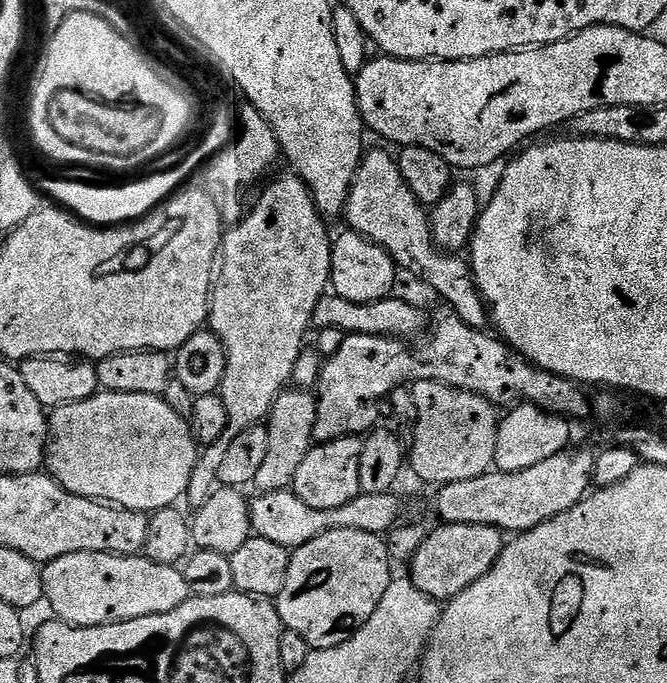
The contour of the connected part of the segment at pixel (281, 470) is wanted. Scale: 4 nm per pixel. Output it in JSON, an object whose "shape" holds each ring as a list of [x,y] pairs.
{"shape":[[[285,390],[274,402],[272,413],[266,421],[270,446],[254,481],[255,487],[260,487],[261,493],[291,489],[294,474],[298,474],[298,466],[302,466],[302,458],[306,458],[306,454],[314,446],[312,435],[316,421],[316,401],[317,397],[311,391]]]}

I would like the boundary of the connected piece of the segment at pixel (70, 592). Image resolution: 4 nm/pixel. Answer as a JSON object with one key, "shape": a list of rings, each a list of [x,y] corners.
{"shape":[[[105,552],[66,554],[43,565],[44,600],[52,607],[51,615],[75,628],[93,628],[117,624],[134,618],[166,614],[190,593],[179,567],[159,564],[143,554],[115,556]]]}

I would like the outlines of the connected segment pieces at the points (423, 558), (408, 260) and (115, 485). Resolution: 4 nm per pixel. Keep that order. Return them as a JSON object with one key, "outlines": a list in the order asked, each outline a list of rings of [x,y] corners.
{"outlines":[[[[445,524],[429,531],[426,542],[418,546],[410,561],[410,579],[422,594],[426,594],[437,602],[454,599],[462,590],[474,586],[482,574],[486,574],[498,562],[506,543],[505,533],[490,525],[477,524]]],[[[369,151],[364,159],[360,162],[360,169],[356,172],[356,177],[352,183],[352,189],[348,195],[348,207],[346,209],[347,227],[351,231],[359,232],[368,240],[373,240],[378,246],[383,248],[392,255],[392,261],[395,262],[397,269],[409,272],[412,276],[417,276],[424,284],[429,284],[438,295],[444,299],[443,303],[456,313],[466,326],[471,328],[487,329],[490,324],[490,313],[488,305],[480,297],[480,291],[476,285],[476,280],[472,276],[472,269],[469,261],[460,254],[445,254],[441,249],[436,247],[432,240],[432,225],[430,223],[429,213],[425,205],[414,198],[410,186],[400,173],[400,165],[395,159],[383,156],[380,152]]],[[[100,390],[82,402],[51,409],[48,417],[47,475],[57,480],[70,494],[128,508],[132,512],[151,514],[173,507],[176,499],[187,493],[197,455],[198,441],[191,423],[185,417],[174,414],[163,396]]]]}

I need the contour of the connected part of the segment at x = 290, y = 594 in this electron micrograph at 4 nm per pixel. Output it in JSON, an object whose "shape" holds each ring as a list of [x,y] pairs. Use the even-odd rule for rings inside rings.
{"shape":[[[339,528],[306,542],[291,553],[286,570],[286,586],[282,586],[282,594],[274,600],[281,625],[289,632],[302,634],[309,649],[342,646],[346,638],[350,638],[359,628],[366,626],[366,618],[370,618],[378,602],[382,602],[386,586],[390,586],[394,578],[392,567],[394,561],[388,555],[385,537],[375,536],[366,530]]]}

